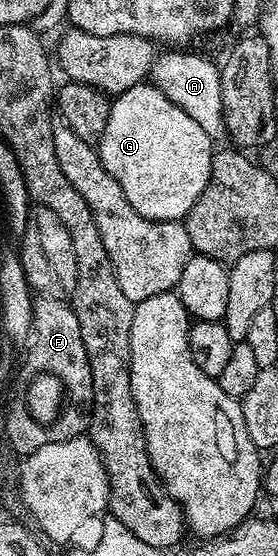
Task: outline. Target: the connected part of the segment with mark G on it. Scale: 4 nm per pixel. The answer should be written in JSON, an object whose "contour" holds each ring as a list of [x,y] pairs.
{"contour":[[[140,82],[134,88],[112,98],[110,120],[106,122],[106,132],[102,132],[98,143],[100,159],[110,176],[118,180],[126,200],[134,207],[134,212],[159,222],[179,222],[184,220],[194,207],[198,196],[202,195],[211,176],[211,160],[214,143],[201,126],[191,116],[186,116],[174,100],[167,98],[155,84]]]}

